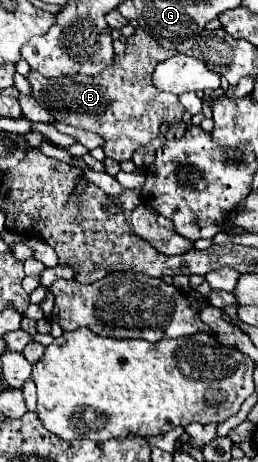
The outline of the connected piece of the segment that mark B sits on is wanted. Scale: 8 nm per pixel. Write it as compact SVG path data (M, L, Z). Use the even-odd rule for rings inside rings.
M136 27L134 35L126 37L126 51L114 57L114 63L96 77L72 75L46 79L40 73L30 71L28 81L32 85L32 95L40 105L44 105L60 123L82 127L84 131L98 133L104 143L106 157L118 163L132 159L132 153L150 143L160 135L162 123L180 123L184 107L176 95L158 91L152 83L152 71L160 61L178 55L178 51L164 49L156 43L142 27Z

